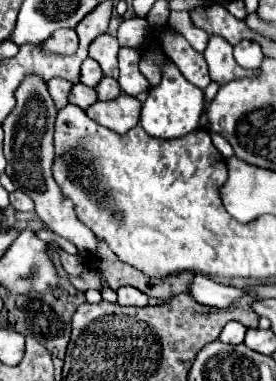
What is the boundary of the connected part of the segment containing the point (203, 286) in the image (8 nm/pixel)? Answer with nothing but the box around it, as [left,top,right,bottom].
[187,274,243,308]

